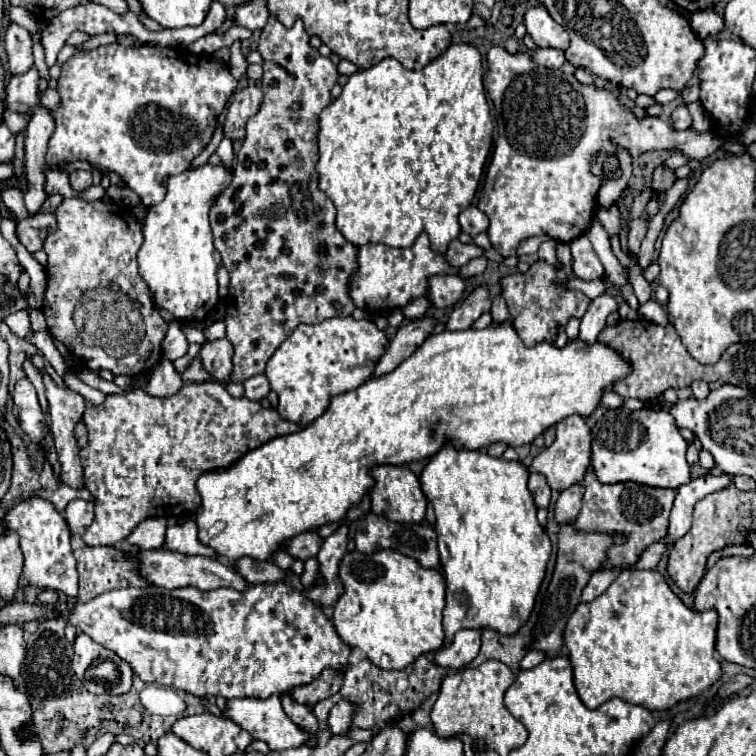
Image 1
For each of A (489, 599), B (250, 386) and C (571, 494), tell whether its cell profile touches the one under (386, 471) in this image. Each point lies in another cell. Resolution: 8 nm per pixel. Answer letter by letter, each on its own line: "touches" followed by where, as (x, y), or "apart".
A: touches (421, 489)
B: apart
C: apart

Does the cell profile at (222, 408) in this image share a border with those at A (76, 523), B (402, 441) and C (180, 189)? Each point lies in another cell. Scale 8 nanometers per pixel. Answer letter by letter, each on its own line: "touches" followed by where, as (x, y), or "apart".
A: touches (89, 525)
B: touches (234, 462)
C: apart

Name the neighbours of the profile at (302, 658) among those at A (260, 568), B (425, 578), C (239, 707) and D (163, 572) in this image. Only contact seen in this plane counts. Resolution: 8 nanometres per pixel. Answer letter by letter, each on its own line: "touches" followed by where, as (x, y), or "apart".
A: touches (267, 583)
B: touches (337, 632)
C: touches (253, 696)
D: touches (199, 588)

